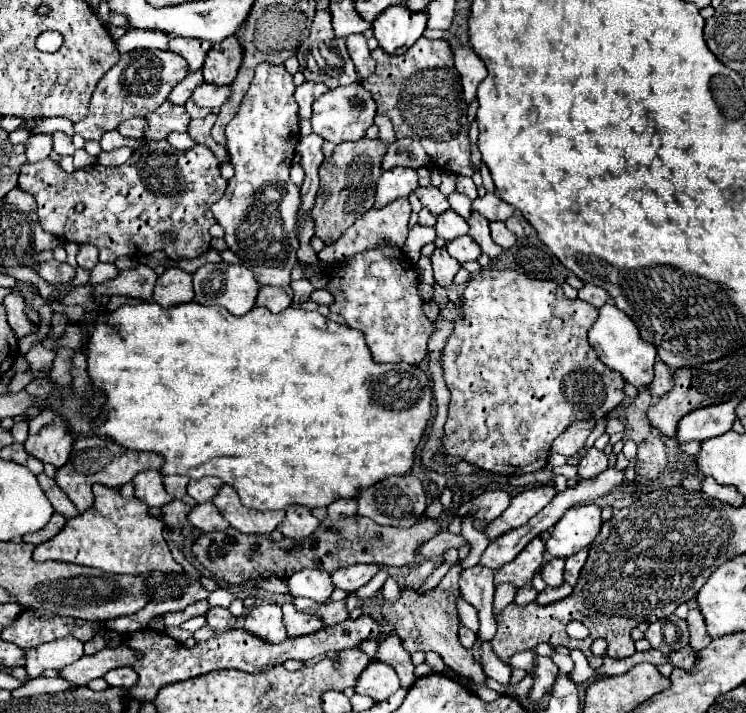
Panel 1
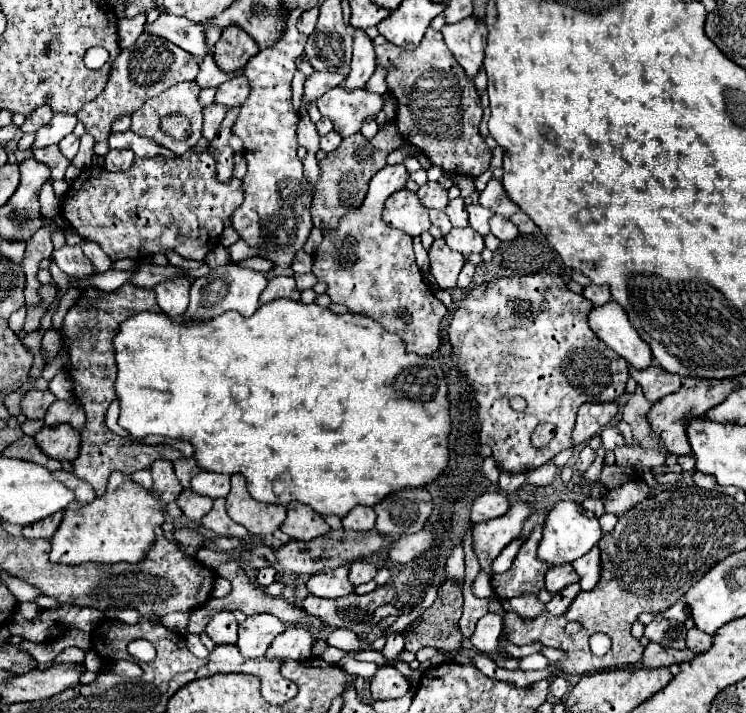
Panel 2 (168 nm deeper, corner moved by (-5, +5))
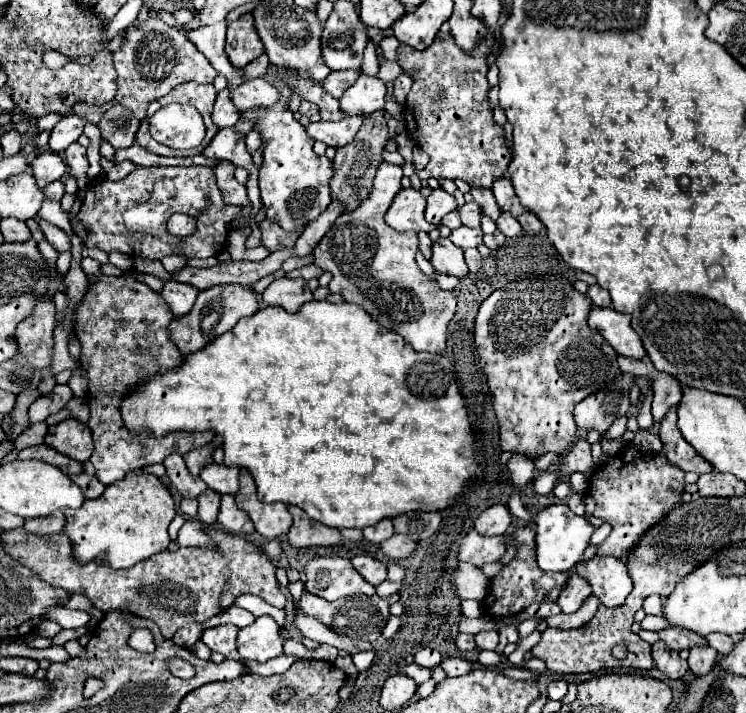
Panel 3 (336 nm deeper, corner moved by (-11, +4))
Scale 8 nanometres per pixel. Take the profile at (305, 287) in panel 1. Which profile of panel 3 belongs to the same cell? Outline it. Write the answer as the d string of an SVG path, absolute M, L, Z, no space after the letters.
M309 264L309 266L303 266L303 268L297 268L297 270L289 272L287 276L289 276L289 278L301 278L301 280L309 282L309 280L313 280L313 278L319 278L321 274L323 274L323 270L321 270L321 268L317 268L317 266L313 266L313 264Z

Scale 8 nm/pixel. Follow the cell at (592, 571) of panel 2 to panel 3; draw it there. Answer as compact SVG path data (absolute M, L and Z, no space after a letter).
M593 556L587 562L579 562L575 570L591 584L593 594L605 606L621 606L633 590L633 582L627 574L627 568L621 560L615 560L611 556Z

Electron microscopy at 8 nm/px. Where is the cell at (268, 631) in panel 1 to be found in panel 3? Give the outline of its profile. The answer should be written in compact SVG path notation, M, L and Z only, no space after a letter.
M271 616L257 618L251 626L239 630L237 650L243 660L267 662L269 658L283 654L283 636L281 626Z

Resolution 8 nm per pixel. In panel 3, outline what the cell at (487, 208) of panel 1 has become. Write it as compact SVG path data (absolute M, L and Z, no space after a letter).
M499 178L499 180L495 180L495 184L493 184L491 190L493 190L495 200L497 200L497 204L499 204L501 210L511 212L513 216L519 216L519 214L525 212L525 208L521 206L519 198L517 198L515 192L513 192L513 186L511 186L511 180L509 180L509 178Z

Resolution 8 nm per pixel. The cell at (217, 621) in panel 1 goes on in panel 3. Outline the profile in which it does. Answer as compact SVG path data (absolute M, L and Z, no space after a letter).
M223 624L215 626L203 632L201 642L207 644L211 650L221 652L225 658L235 658L237 654L237 632L239 628L235 624Z

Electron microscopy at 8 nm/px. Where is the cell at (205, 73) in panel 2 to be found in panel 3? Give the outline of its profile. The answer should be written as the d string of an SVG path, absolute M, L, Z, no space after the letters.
M261 54L257 60L253 60L251 64L247 64L247 66L245 66L245 70L243 70L243 76L245 76L245 80L259 78L259 76L265 76L265 70L267 70L267 66L269 66L269 58L267 58L267 54Z

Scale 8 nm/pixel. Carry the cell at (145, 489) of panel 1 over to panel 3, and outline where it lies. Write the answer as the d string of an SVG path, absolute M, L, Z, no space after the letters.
M179 454L167 456L167 460L163 460L163 466L167 468L167 478L171 482L171 488L181 498L197 498L207 488L201 478L193 478L187 472L185 462L183 462L183 458Z

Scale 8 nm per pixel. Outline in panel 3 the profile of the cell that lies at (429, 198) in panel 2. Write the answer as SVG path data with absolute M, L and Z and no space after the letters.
M435 188L429 196L427 196L427 210L425 210L425 218L433 224L439 224L439 220L447 214L447 212L453 212L457 208L457 202L455 202L455 196L451 194L453 198L453 208L449 208L449 194L441 188Z

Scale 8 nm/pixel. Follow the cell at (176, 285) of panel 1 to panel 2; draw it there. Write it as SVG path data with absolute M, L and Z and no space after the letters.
M177 277L171 281L159 283L155 287L155 293L157 293L157 305L161 307L161 311L167 315L173 315L171 319L181 317L189 307L189 287L191 283L187 277Z

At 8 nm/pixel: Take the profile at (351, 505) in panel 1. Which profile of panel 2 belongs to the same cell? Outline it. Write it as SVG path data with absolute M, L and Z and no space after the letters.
M355 507L345 519L343 519L343 527L351 529L351 531L371 531L375 529L375 511L373 507Z

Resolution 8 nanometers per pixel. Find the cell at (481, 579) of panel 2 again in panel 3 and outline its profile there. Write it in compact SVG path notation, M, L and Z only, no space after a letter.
M461 562L457 572L457 594L459 598L473 598L477 602L483 602L487 592L489 592L489 578L485 576L485 572L481 568L475 568L473 564L465 564Z

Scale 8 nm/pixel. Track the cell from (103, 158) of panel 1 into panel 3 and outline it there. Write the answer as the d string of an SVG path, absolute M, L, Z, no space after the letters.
M129 160L119 162L119 164L115 164L115 166L113 166L113 170L109 170L109 172L107 172L107 178L109 178L109 180L113 180L113 182L115 182L115 180L123 180L123 178L125 178L129 172L133 172L135 168L137 168L137 166L135 166L135 164L131 164Z

